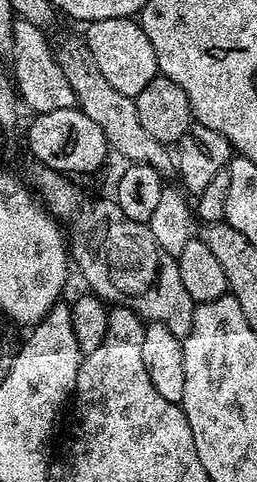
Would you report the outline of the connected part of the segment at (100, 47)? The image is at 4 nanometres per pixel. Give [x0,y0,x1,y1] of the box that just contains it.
[82,16,158,98]

